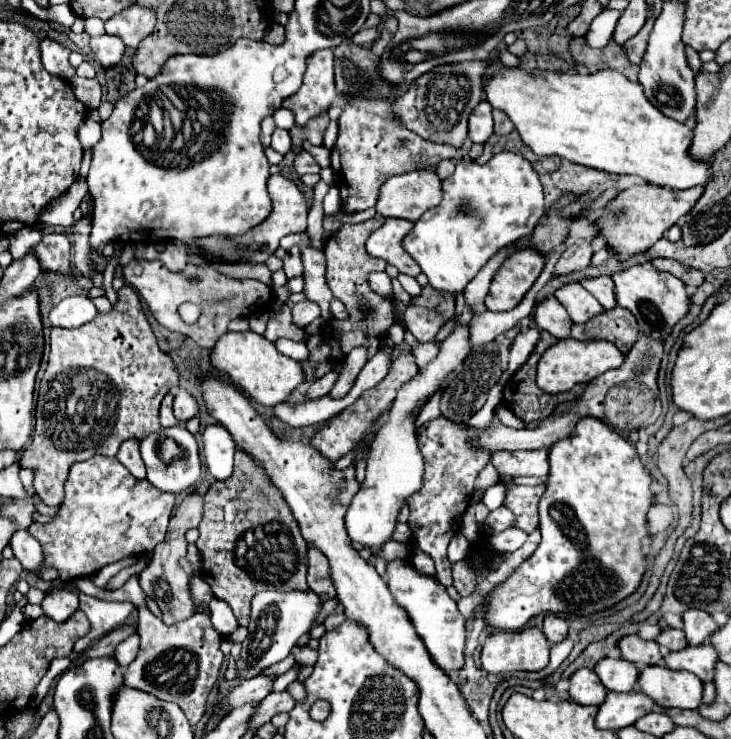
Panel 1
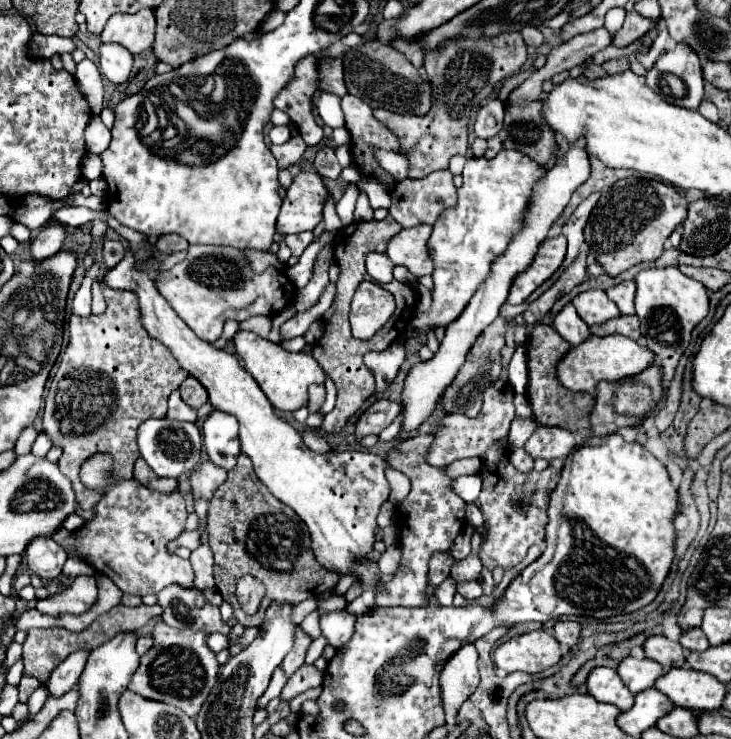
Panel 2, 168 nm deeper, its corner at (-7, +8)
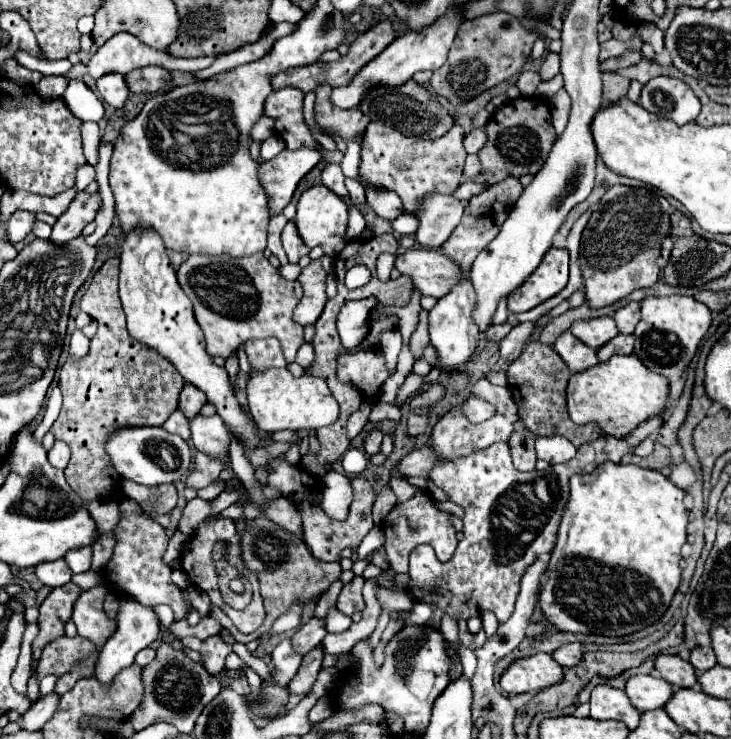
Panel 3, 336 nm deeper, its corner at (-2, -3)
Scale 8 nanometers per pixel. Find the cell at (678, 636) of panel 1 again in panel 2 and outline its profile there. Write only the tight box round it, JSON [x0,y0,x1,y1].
[679,628,709,650]

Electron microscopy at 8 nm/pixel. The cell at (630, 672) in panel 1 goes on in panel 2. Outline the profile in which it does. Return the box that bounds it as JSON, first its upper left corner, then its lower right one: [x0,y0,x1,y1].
[617,658,665,692]

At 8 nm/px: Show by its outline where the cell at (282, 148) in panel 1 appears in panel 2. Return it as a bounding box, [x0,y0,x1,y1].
[269,126,291,144]

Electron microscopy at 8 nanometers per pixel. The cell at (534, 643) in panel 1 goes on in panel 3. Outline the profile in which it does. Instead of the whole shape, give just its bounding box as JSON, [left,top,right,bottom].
[500,653,564,693]

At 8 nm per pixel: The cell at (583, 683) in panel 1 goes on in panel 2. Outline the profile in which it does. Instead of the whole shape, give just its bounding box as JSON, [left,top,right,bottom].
[587,668,633,710]

